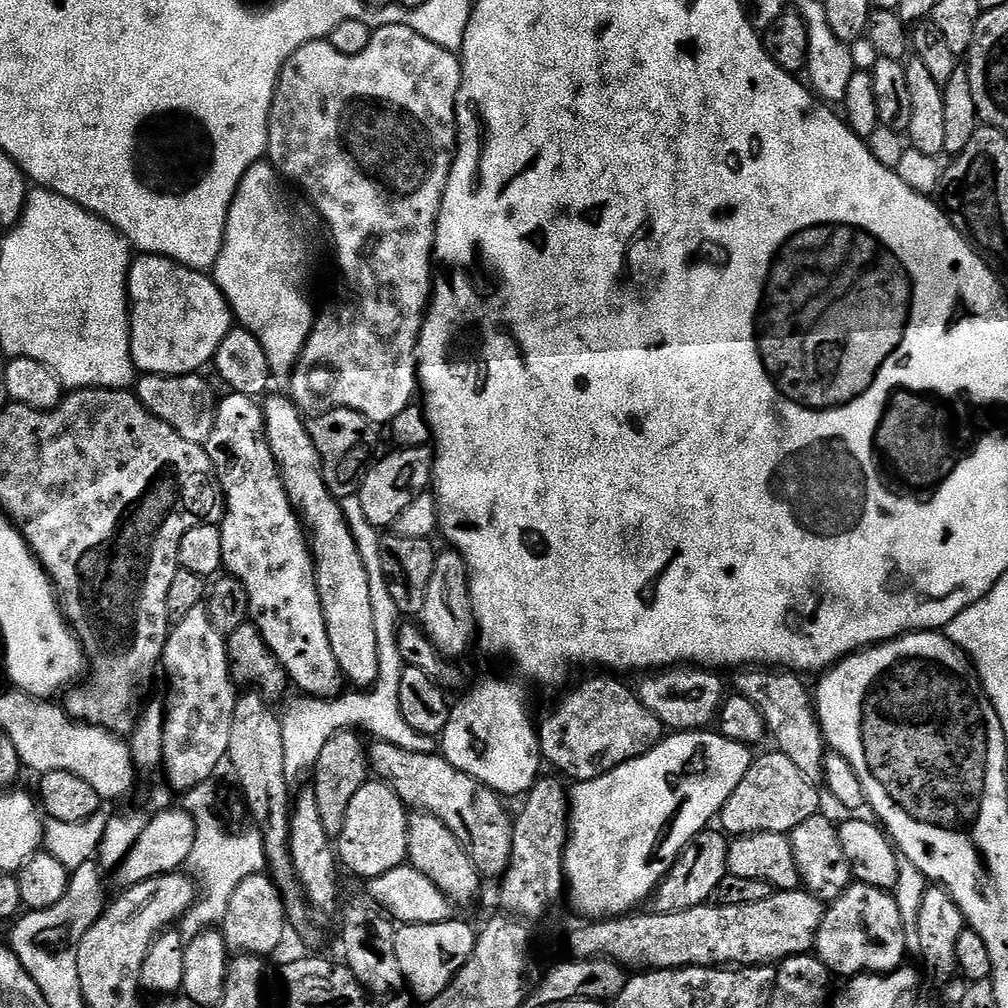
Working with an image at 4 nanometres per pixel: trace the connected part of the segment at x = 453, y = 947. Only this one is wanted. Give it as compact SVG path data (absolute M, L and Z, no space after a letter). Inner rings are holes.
M453 918L437 924L406 924L396 929L394 946L398 949L398 963L402 965L402 974L407 991L421 1002L438 998L446 986L462 970L462 966L472 956L476 945L477 929L463 924L459 918Z

